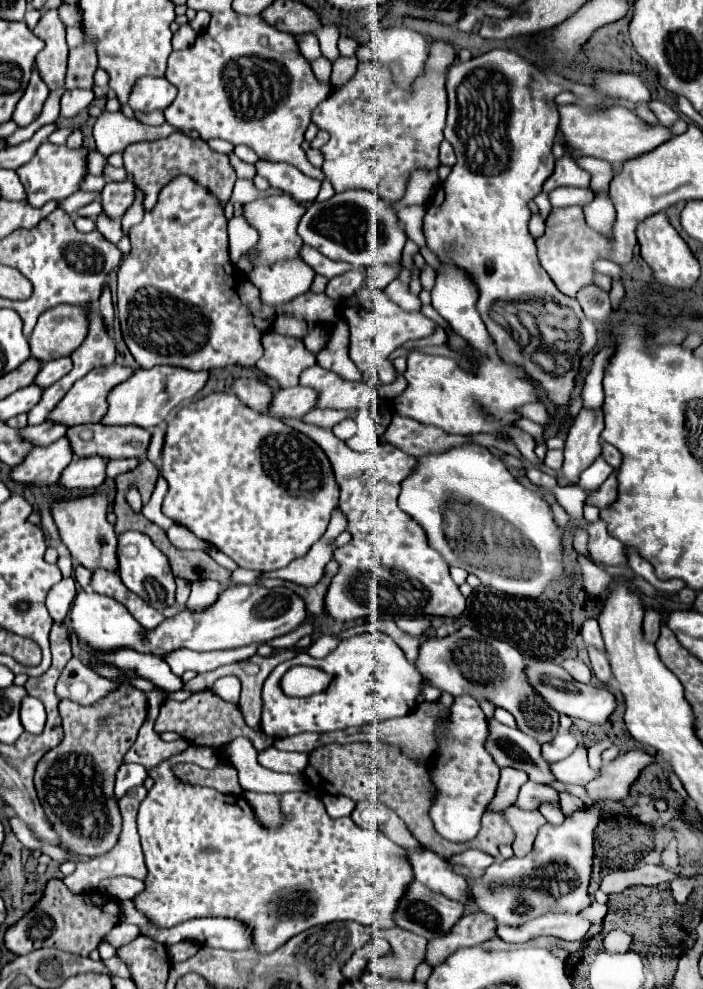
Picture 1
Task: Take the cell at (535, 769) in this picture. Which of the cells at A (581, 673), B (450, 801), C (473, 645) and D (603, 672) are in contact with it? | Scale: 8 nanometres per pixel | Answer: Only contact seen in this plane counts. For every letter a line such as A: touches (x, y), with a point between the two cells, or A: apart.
A: apart
B: touches (487, 750)
C: touches (529, 734)
D: apart

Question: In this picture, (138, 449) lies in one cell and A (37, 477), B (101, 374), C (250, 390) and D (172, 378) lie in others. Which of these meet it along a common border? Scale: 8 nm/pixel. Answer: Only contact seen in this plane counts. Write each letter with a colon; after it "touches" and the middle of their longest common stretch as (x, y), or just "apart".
A: touches (70, 445)
B: touches (84, 423)
C: apart
D: touches (125, 423)

